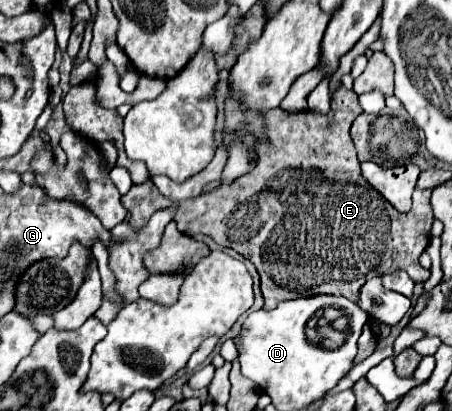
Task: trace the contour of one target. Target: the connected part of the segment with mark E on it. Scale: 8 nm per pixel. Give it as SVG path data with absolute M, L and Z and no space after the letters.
M345 87L335 91L329 115L311 115L309 111L289 113L281 107L267 111L265 119L269 141L265 145L259 143L259 165L251 173L235 179L231 185L219 185L217 189L189 201L189 231L185 233L211 235L219 245L231 247L247 257L261 275L261 291L265 299L263 309L273 309L281 301L311 297L315 293L343 295L357 301L357 291L369 273L385 275L389 271L403 269L415 283L429 279L429 271L419 265L419 255L429 245L429 229L433 221L429 205L431 191L415 189L411 211L399 213L369 183L365 183L349 137L349 127L361 111L357 95Z

